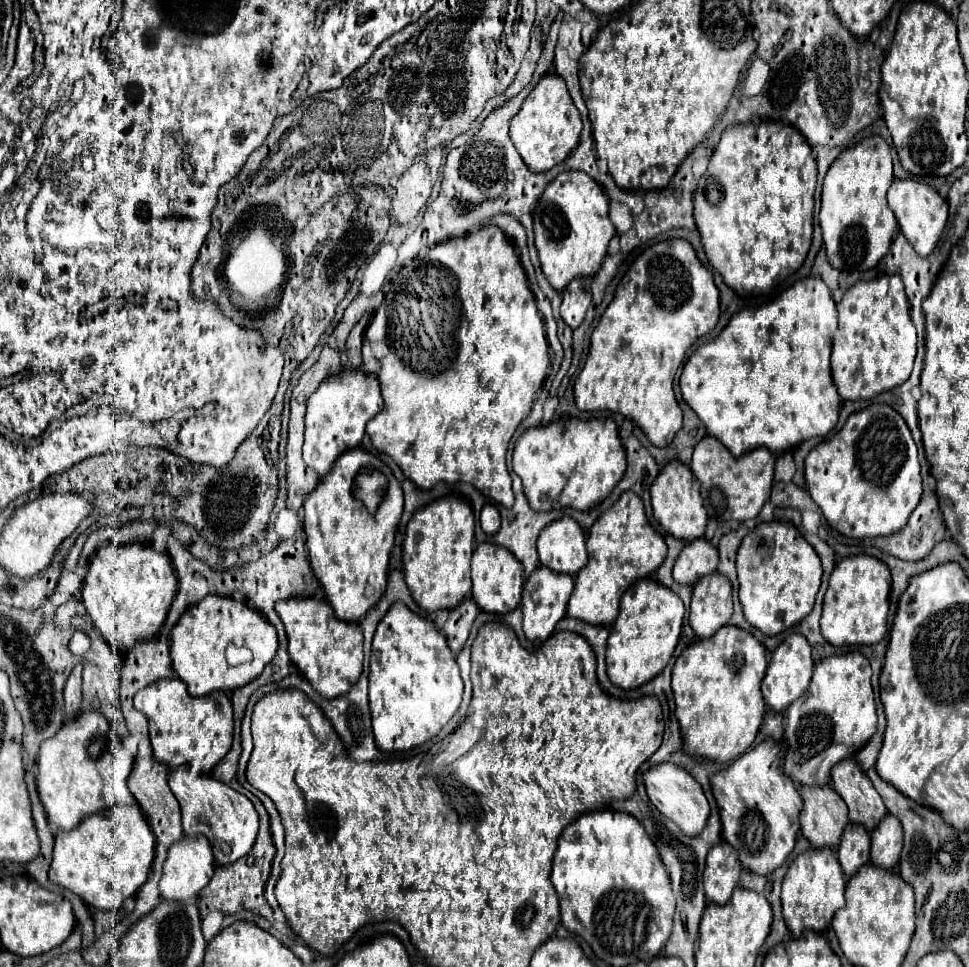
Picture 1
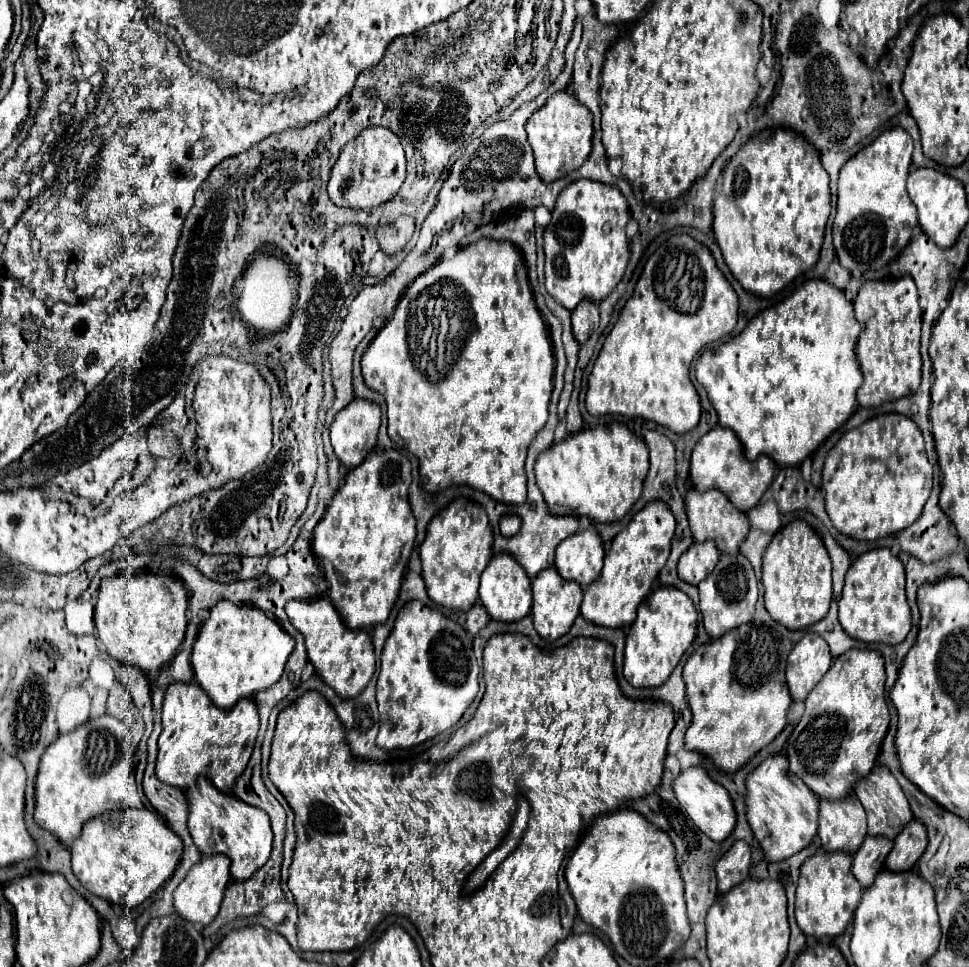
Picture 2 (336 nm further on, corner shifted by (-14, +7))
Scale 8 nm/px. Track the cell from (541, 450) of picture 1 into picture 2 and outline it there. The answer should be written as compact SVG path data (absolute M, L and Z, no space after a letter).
M624 424L598 426L570 434L536 460L536 480L552 514L588 516L610 524L620 520L640 498L648 474L648 448Z

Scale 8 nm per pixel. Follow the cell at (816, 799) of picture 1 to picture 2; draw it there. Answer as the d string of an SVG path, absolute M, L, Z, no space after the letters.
M846 796L840 800L820 800L820 826L818 836L826 852L848 852L854 854L856 848L866 838L866 812L856 796Z

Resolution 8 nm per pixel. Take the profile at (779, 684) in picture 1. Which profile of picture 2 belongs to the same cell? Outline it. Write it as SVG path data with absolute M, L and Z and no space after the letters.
M804 634L792 648L786 666L786 684L794 700L806 700L810 690L822 680L832 664L830 648L822 636Z

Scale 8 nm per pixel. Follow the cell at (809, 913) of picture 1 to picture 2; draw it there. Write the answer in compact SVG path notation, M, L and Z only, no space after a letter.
M844 852L814 854L800 868L796 890L796 922L806 936L840 936L860 904L862 888L852 876L852 856Z

